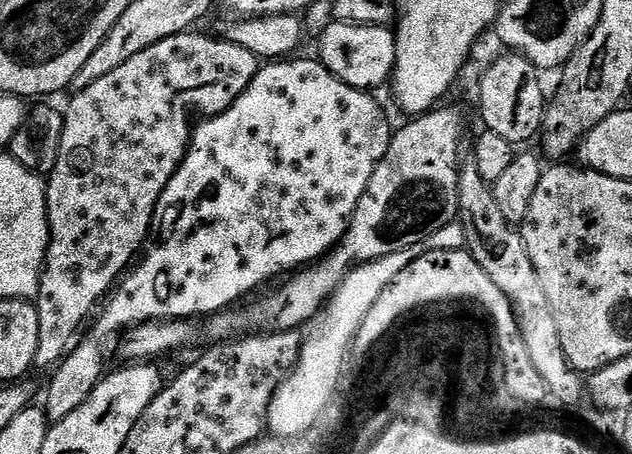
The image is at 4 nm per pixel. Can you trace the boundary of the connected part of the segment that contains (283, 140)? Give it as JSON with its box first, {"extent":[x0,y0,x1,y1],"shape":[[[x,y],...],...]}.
{"extent":[44,57,392,423],"shape":[[[295,57],[293,60],[274,60],[269,64],[263,65],[259,69],[257,76],[252,80],[252,84],[248,84],[248,88],[244,88],[241,96],[224,113],[207,117],[205,120],[199,121],[202,122],[199,126],[197,123],[193,127],[190,135],[190,147],[186,150],[186,158],[172,176],[172,180],[168,180],[168,184],[154,209],[156,234],[159,234],[162,239],[154,247],[151,245],[137,259],[133,269],[115,285],[109,297],[101,303],[100,309],[93,319],[93,322],[95,321],[94,327],[92,327],[92,322],[89,329],[85,331],[85,334],[87,333],[86,339],[82,343],[79,341],[67,353],[66,357],[58,363],[53,373],[49,375],[49,377],[51,376],[50,387],[46,390],[44,409],[46,417],[50,419],[51,423],[64,420],[66,416],[75,412],[80,404],[88,400],[89,394],[93,392],[98,382],[107,373],[106,349],[110,345],[111,349],[119,335],[129,330],[130,327],[136,326],[140,322],[194,320],[197,319],[197,314],[202,314],[201,316],[217,314],[219,310],[233,307],[237,303],[234,301],[241,294],[252,293],[257,286],[262,286],[265,282],[272,281],[277,274],[286,276],[299,268],[305,267],[307,264],[317,262],[319,258],[329,254],[346,234],[346,229],[350,226],[352,216],[356,212],[356,208],[372,180],[372,172],[376,172],[380,160],[384,160],[384,152],[388,152],[388,144],[392,137],[392,125],[390,126],[385,112],[382,111],[381,104],[374,99],[375,95],[373,93],[357,90],[348,84],[344,84],[344,80],[332,76],[332,72],[328,72],[328,68],[313,57],[311,57],[312,59],[297,58]]]}

